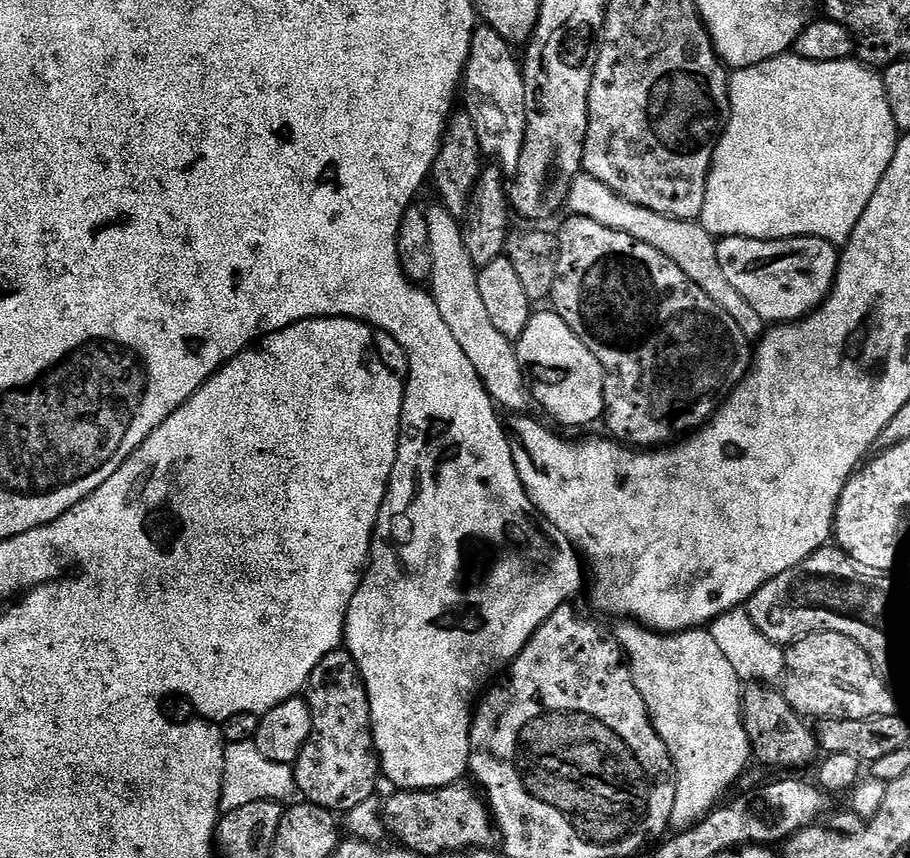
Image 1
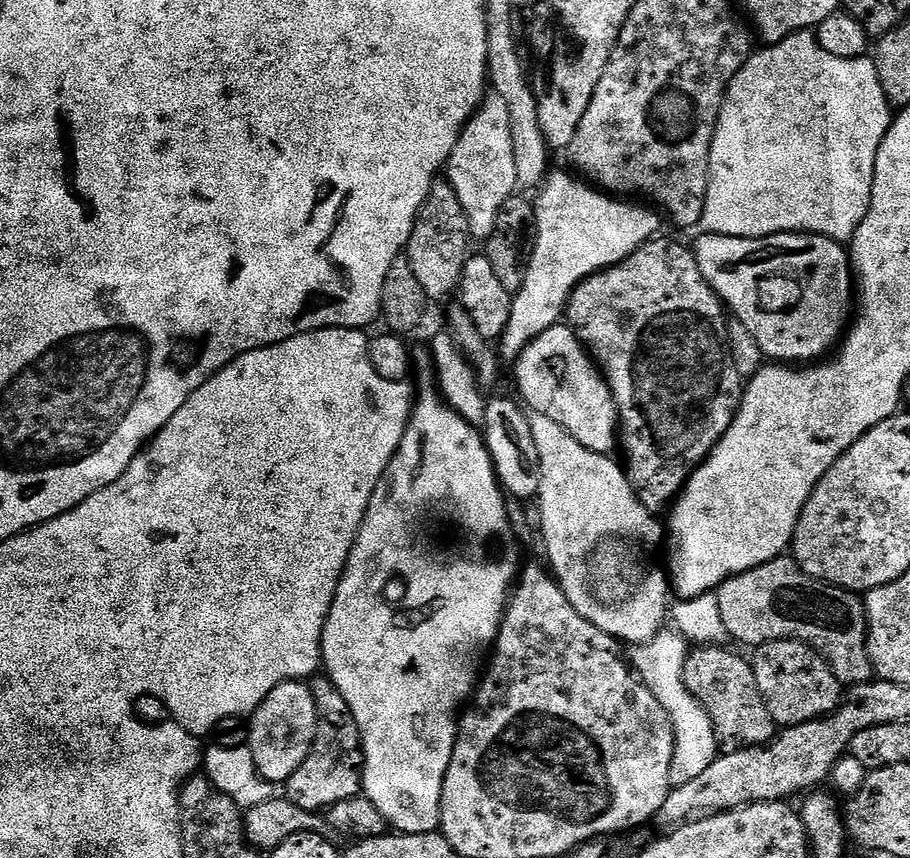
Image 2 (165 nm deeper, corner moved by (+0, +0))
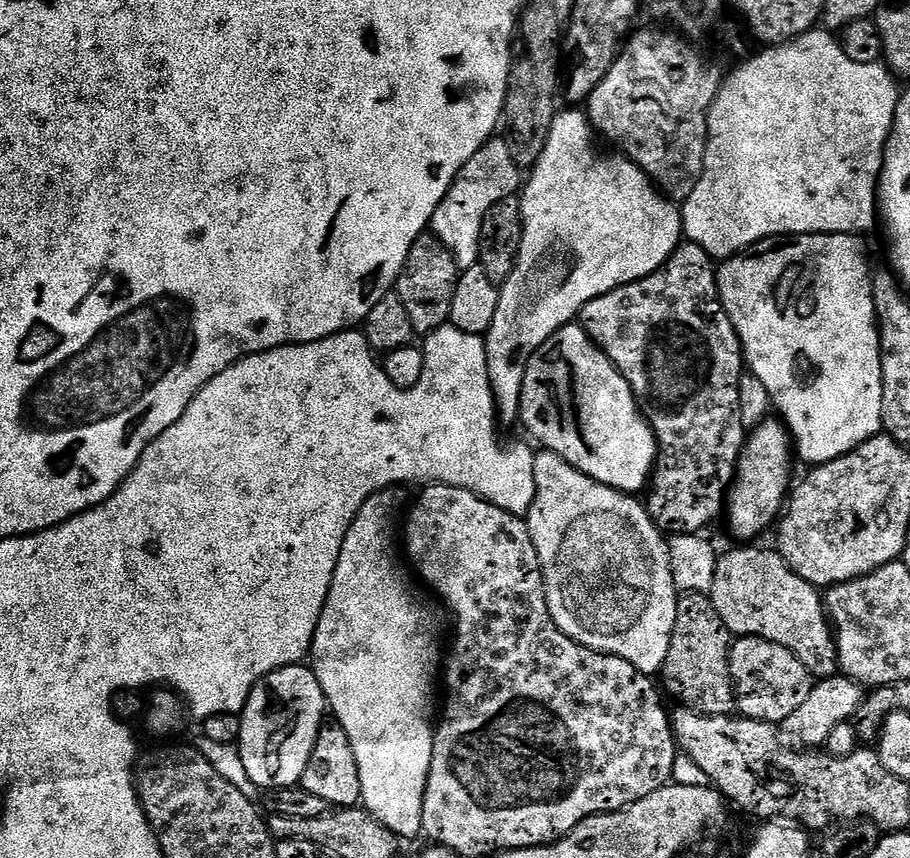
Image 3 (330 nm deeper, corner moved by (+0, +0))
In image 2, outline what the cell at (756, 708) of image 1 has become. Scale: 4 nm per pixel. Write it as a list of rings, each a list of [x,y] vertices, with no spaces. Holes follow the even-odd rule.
[[[696,646],[691,649],[684,663],[682,678],[686,682],[686,690],[706,710],[710,722],[714,726],[716,743],[724,752],[737,752],[743,748],[759,748],[767,745],[777,735],[778,726],[772,720],[764,699],[760,697],[758,682],[754,678],[754,670],[747,659],[743,660],[728,646]]]

